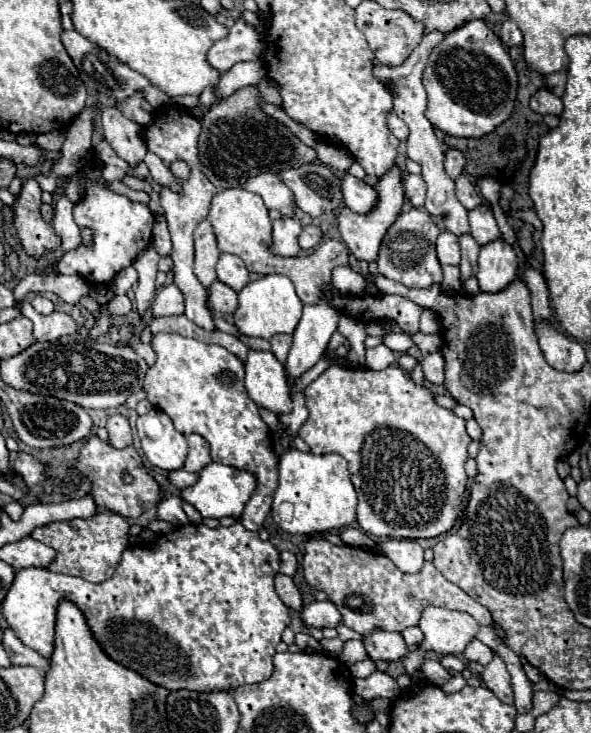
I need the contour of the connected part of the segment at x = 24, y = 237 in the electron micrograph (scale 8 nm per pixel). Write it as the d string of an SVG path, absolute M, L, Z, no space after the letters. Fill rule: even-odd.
M29 178L13 206L13 228L17 232L17 242L35 260L61 246L61 236L49 222L43 220L39 208L41 188L33 178Z

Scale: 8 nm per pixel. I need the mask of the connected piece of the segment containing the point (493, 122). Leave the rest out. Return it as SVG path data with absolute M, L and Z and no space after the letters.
M471 20L449 32L439 42L423 70L423 86L427 92L427 120L433 128L449 136L479 138L503 124L517 96L517 72L503 48L503 42L487 26L485 20Z

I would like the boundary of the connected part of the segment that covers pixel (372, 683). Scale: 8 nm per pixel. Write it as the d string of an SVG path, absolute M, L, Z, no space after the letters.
M373 672L365 680L355 680L353 690L357 696L363 700L373 700L373 698L395 698L399 694L399 686L395 678L391 678L385 672Z

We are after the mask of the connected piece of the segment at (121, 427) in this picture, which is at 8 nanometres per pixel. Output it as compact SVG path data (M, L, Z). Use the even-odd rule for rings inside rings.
M113 414L107 420L107 430L109 430L109 440L111 446L115 448L125 448L125 446L133 446L133 434L131 434L131 424L125 416L121 414Z

